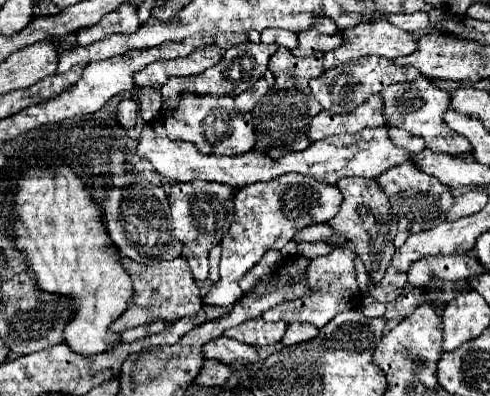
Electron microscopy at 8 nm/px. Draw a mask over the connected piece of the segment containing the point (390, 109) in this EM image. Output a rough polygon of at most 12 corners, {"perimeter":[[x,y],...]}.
{"perimeter":[[421,75],[381,91],[389,127],[431,151],[471,151],[443,123],[449,93]]}

